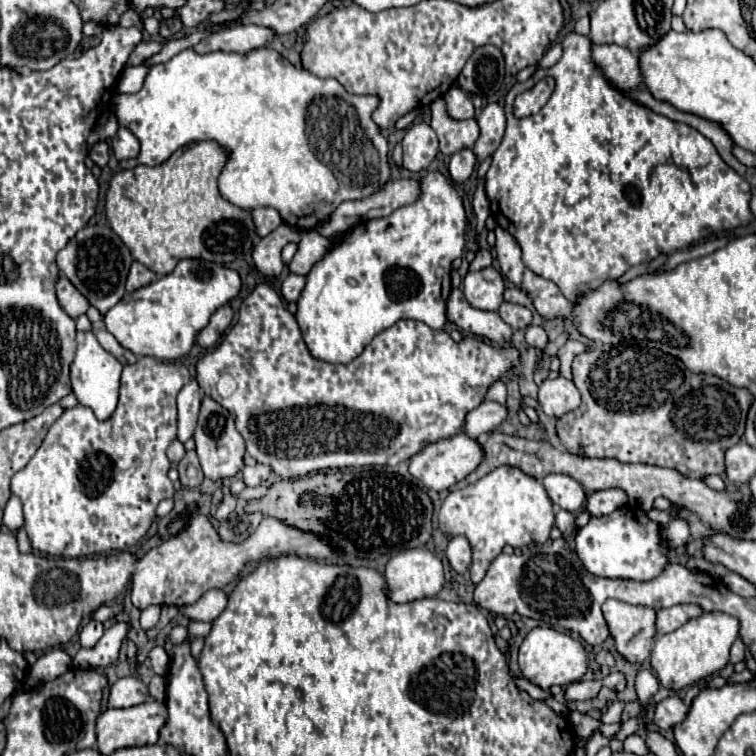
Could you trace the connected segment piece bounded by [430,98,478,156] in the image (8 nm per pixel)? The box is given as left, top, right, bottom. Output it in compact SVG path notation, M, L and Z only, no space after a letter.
M438 98L432 106L432 128L440 140L440 152L450 156L464 148L472 148L478 138L478 124L476 120L454 120L446 114L444 100Z

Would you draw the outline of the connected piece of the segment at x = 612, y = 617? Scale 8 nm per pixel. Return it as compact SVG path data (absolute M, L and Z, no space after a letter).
M612 598L602 604L602 612L610 626L616 650L630 662L646 660L656 636L656 610L630 606Z

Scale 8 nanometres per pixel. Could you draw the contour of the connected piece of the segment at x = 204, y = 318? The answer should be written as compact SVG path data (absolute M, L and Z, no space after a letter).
M180 260L176 268L156 282L126 294L106 316L106 330L136 356L154 356L158 360L176 360L190 352L198 332L208 324L210 316L240 292L240 276L232 268L224 268L206 260Z

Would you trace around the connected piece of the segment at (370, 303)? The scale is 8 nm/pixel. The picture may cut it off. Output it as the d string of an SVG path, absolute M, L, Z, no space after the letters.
M430 172L420 186L422 196L414 204L402 206L390 216L366 220L354 226L306 276L306 288L298 300L296 320L314 358L330 364L348 364L362 354L364 346L376 334L404 318L426 322L434 330L444 328L446 298L450 294L450 268L452 260L464 252L466 214L460 196L440 172Z

